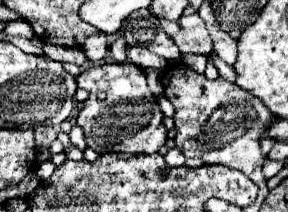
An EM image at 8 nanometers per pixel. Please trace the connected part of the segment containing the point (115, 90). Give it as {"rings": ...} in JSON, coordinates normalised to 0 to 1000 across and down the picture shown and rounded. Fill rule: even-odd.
{"rings":[[[354,302],[319,311],[313,330],[285,340],[264,368],[271,406],[313,434],[313,462],[292,481],[292,519],[271,547],[271,594],[292,613],[292,651],[306,698],[333,708],[340,726],[368,717],[438,717],[438,726],[535,726],[576,670],[576,594],[563,585],[563,528],[535,443],[507,396],[507,349],[493,321],[465,302]]]}

